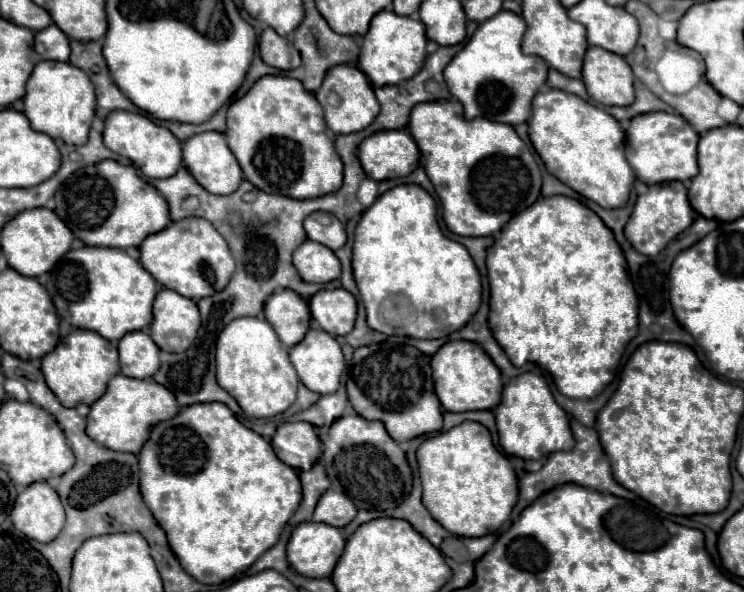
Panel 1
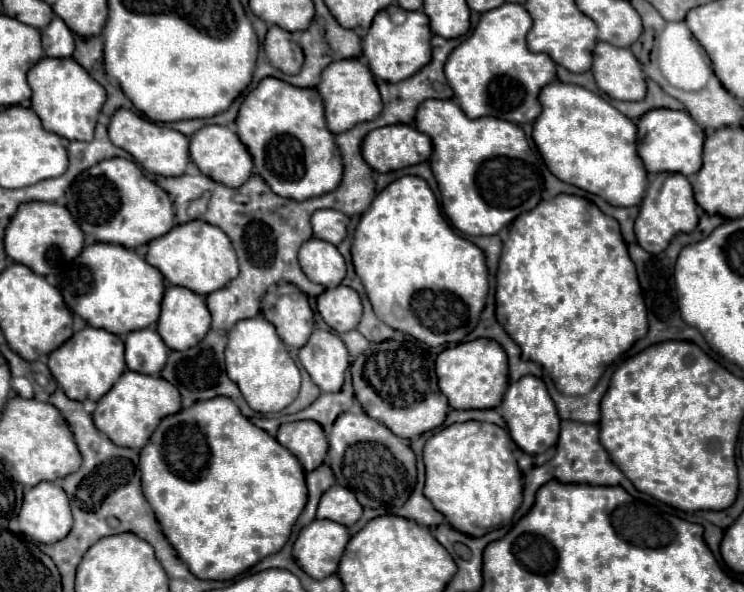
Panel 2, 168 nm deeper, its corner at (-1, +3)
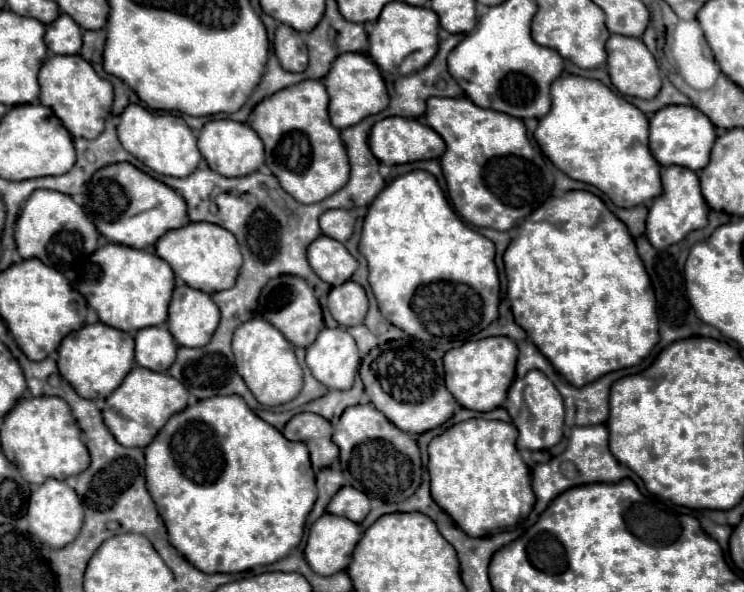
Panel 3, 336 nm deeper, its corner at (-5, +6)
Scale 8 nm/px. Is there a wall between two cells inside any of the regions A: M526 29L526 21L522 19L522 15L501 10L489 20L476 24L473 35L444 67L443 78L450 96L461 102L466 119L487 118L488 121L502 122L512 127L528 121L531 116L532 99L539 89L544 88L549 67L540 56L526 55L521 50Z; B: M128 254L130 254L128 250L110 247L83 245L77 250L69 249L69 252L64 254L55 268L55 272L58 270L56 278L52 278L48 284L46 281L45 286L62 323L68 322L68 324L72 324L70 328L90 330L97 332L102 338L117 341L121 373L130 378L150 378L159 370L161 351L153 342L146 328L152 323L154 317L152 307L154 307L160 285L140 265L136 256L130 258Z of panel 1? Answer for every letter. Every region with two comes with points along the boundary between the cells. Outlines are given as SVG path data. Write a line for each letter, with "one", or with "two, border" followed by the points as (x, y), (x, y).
A: one
B: two, border (145, 329), (129, 331), (118, 342)

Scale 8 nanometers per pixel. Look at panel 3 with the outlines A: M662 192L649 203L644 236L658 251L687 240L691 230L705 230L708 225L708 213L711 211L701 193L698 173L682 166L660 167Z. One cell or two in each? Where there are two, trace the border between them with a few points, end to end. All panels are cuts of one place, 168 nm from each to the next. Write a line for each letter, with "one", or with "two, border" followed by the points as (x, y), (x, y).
A: one

